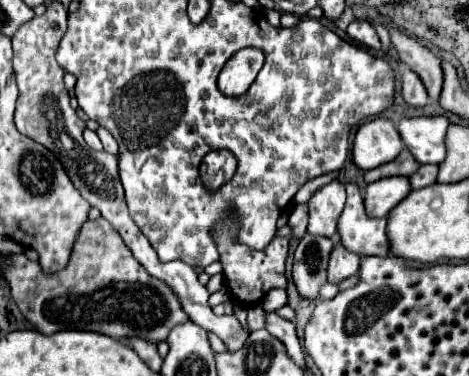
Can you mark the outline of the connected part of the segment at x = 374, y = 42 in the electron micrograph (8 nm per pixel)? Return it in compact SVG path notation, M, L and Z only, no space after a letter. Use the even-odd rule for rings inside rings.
M354 20L354 22L348 26L346 32L348 32L348 36L350 36L352 40L356 40L358 44L368 46L368 48L374 50L374 52L380 50L380 38L378 38L378 34L376 34L376 30L374 30L374 26L372 26L370 22L366 22L366 20Z

